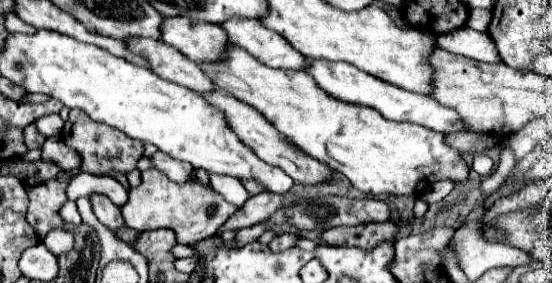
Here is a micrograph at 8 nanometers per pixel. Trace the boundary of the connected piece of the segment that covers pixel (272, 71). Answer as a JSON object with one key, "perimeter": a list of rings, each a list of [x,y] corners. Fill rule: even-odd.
{"perimeter":[[[228,46],[222,60],[202,62],[200,68],[216,88],[254,106],[302,152],[344,174],[362,192],[416,196],[438,180],[468,178],[466,162],[444,144],[440,132],[412,122],[394,122],[372,108],[334,100],[302,70],[270,68],[236,46]]]}

